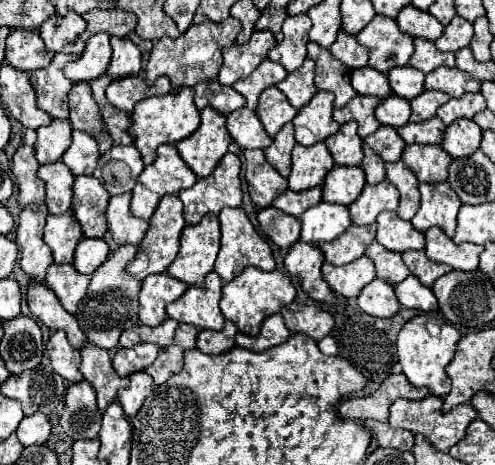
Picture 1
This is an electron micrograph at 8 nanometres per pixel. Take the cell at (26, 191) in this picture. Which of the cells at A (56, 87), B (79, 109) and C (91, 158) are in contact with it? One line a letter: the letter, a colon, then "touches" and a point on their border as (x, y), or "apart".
A: apart
B: apart
C: apart

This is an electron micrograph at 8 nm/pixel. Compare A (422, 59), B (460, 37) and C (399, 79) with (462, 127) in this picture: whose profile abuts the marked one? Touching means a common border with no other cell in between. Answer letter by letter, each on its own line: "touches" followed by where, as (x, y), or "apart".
A: apart
B: apart
C: apart

